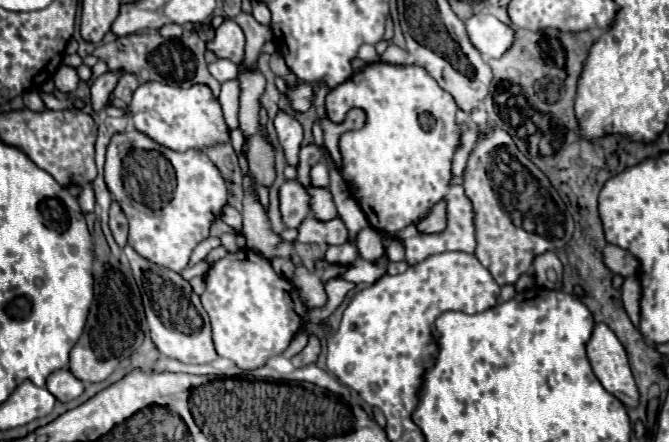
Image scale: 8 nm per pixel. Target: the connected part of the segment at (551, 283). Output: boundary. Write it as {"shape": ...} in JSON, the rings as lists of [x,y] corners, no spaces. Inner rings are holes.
{"shape":[[[546,251],[534,259],[534,275],[536,283],[546,289],[560,289],[562,285],[562,263],[552,253]]]}

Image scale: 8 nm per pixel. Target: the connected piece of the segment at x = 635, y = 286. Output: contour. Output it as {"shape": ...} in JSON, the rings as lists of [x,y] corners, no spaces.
{"shape":[[[636,275],[626,277],[626,281],[622,285],[622,301],[624,301],[626,313],[630,315],[634,325],[638,323],[638,317],[640,317],[640,295],[642,295],[642,287],[640,287],[638,277]]]}

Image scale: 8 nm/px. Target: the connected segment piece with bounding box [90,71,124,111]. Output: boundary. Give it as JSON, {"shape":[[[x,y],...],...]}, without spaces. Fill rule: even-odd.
{"shape":[[[106,71],[104,75],[100,75],[96,81],[94,81],[94,85],[92,85],[92,107],[96,109],[96,111],[102,111],[104,109],[104,105],[108,103],[108,99],[110,99],[110,93],[114,91],[114,87],[118,85],[118,79],[120,79],[120,75],[122,75],[124,71]]]}

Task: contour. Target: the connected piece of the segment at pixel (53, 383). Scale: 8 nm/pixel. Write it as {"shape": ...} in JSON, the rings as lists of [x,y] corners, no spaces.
{"shape":[[[60,369],[60,371],[54,371],[48,381],[46,381],[46,389],[58,397],[58,401],[72,401],[76,397],[82,395],[84,391],[84,381],[76,379],[72,375],[70,369]]]}

